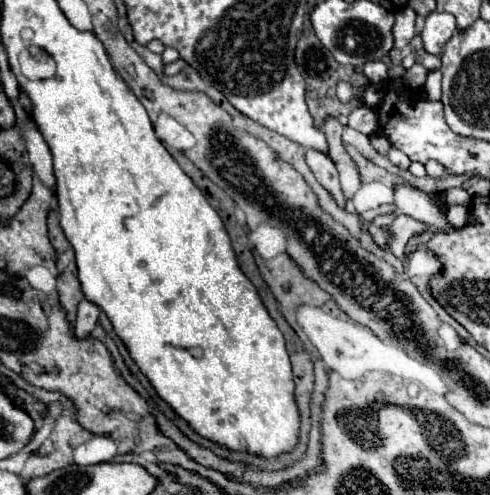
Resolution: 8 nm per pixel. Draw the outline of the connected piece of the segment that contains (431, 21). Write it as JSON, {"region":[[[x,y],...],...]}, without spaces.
{"region":[[[432,12],[430,16],[426,16],[424,30],[420,32],[424,50],[440,56],[444,52],[446,42],[452,38],[452,34],[456,30],[458,30],[458,26],[456,26],[454,16],[450,16],[448,12]]]}

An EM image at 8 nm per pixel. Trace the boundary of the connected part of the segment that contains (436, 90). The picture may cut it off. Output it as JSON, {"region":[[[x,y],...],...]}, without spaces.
{"region":[[[440,70],[428,72],[428,80],[424,84],[424,90],[426,90],[430,100],[440,100],[440,80],[442,80],[442,72]]]}

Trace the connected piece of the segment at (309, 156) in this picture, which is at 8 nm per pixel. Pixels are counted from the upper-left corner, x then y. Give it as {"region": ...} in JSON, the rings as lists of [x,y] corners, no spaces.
{"region":[[[308,148],[306,150],[306,164],[310,166],[310,170],[314,172],[316,180],[334,196],[334,200],[338,200],[338,204],[344,206],[346,198],[340,190],[340,182],[338,182],[338,170],[334,168],[334,162],[320,150]]]}

